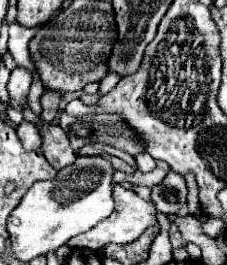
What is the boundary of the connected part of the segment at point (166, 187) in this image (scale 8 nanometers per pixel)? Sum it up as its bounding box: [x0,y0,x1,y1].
[151,171,187,215]

